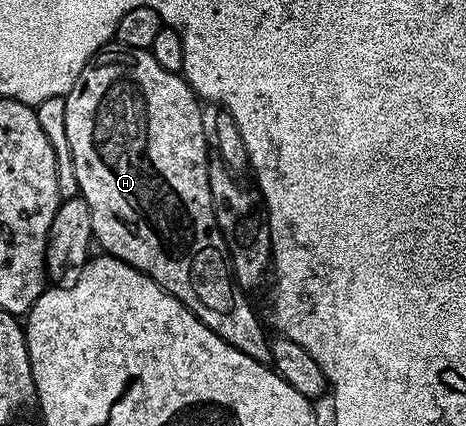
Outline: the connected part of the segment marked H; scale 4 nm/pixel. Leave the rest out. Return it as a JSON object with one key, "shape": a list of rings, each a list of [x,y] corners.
{"shape":[[[107,46],[101,52],[97,52],[94,57],[80,70],[80,78],[72,86],[70,93],[65,96],[66,109],[64,110],[64,126],[68,126],[68,146],[72,146],[72,162],[76,166],[76,182],[81,199],[88,202],[88,210],[92,214],[92,230],[94,240],[103,253],[115,256],[117,260],[123,260],[128,266],[140,270],[148,278],[155,280],[160,287],[168,294],[172,294],[188,311],[195,316],[208,330],[212,330],[228,346],[236,346],[248,358],[264,365],[270,364],[270,343],[268,335],[262,329],[262,324],[258,321],[256,313],[250,309],[250,304],[240,295],[236,287],[230,270],[230,257],[226,255],[226,243],[218,229],[216,214],[212,210],[212,190],[208,182],[210,173],[211,153],[206,153],[208,148],[208,124],[202,121],[202,108],[194,91],[179,73],[169,72],[153,56],[150,50],[144,48],[123,48],[121,46]]]}

